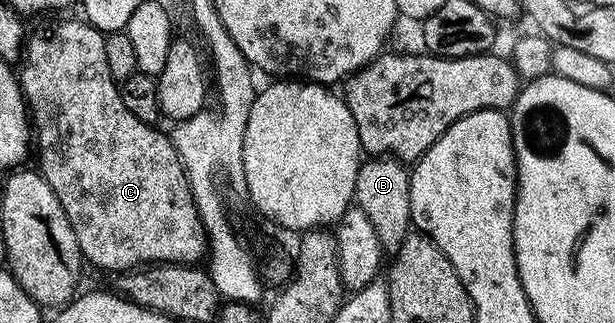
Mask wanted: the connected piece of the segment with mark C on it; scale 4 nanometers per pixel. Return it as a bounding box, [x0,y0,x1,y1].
[19,17,207,273]

